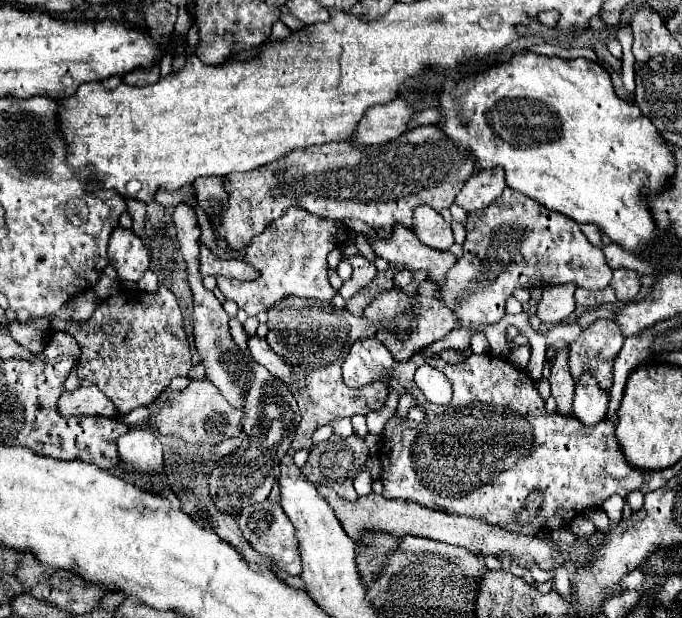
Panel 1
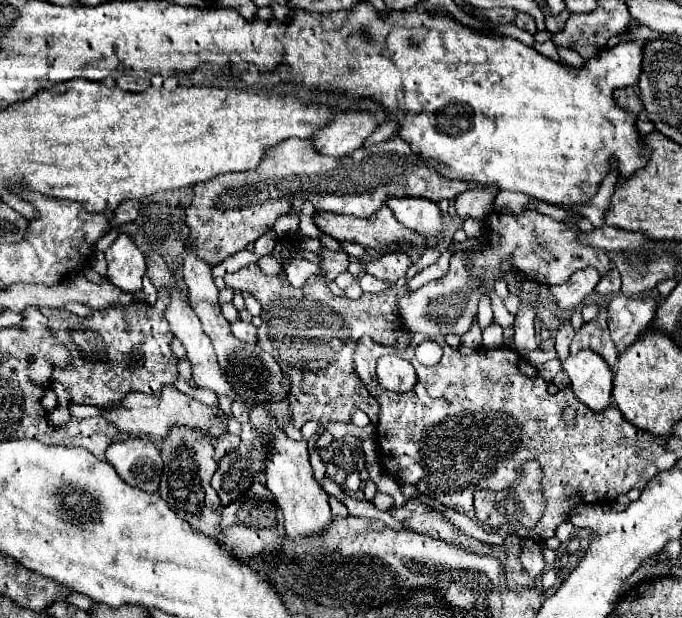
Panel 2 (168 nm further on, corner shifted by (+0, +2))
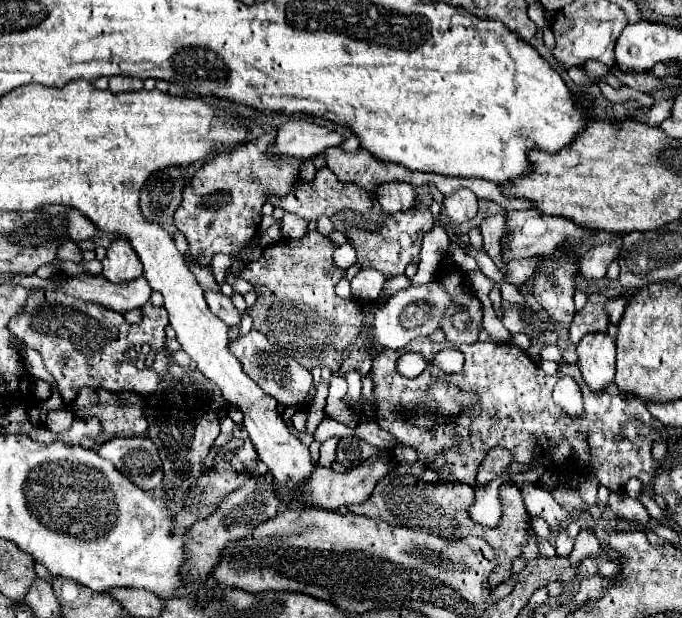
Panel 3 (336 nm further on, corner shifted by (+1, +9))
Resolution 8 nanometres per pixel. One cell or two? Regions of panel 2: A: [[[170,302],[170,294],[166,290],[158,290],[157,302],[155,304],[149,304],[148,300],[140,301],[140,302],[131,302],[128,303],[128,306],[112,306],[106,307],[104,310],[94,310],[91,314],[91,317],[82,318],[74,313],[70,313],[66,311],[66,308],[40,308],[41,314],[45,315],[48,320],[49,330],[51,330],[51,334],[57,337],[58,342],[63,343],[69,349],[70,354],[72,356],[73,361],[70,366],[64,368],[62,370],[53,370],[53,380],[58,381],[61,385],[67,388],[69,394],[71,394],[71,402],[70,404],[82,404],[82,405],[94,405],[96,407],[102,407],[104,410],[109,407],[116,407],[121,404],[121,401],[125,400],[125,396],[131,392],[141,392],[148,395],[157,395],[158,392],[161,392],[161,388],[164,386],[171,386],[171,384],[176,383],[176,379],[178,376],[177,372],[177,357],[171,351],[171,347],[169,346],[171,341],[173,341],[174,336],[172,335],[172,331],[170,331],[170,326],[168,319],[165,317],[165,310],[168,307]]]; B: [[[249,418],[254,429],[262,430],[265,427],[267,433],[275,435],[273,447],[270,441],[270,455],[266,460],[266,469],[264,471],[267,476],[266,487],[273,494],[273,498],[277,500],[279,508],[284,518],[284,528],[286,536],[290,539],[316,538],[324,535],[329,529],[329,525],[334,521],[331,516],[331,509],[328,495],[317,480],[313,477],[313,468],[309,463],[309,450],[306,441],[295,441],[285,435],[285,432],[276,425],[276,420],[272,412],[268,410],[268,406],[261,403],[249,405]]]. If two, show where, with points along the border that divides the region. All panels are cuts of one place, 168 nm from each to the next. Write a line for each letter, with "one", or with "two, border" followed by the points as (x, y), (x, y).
A: one
B: one

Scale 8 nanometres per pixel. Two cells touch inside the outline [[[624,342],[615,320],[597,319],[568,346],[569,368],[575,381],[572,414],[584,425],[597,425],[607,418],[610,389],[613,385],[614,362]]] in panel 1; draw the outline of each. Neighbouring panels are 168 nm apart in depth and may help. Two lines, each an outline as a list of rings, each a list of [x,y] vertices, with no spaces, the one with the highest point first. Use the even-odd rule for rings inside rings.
[[[597,319],[592,325],[577,337],[574,343],[568,346],[569,368],[574,381],[578,380],[584,373],[590,373],[598,381],[601,389],[610,391],[613,385],[614,362],[624,342],[623,335],[615,320]]]
[[[584,373],[575,381],[572,414],[584,425],[597,425],[607,418],[610,391],[601,389],[590,373]]]

